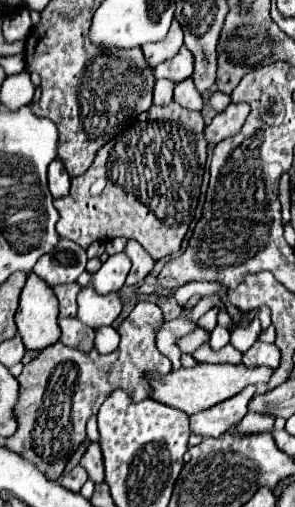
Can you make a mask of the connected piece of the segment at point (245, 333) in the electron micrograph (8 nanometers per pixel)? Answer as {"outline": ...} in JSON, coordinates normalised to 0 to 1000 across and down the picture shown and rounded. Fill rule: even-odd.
{"outline":[[[864,625],[844,645],[803,645],[783,653],[783,680],[803,680],[803,688],[831,696],[871,673],[878,653],[885,653],[885,641],[878,641],[878,629]]]}

